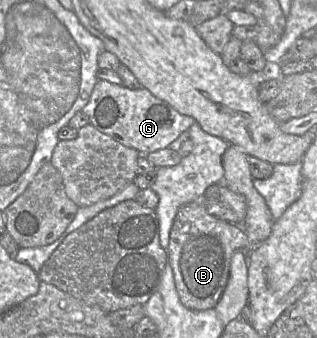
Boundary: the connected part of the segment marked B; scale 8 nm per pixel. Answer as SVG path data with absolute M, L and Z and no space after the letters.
M203 198L181 206L170 231L167 249L180 302L193 311L213 309L226 288L234 252L244 250L249 254L254 246L241 225L209 214Z

